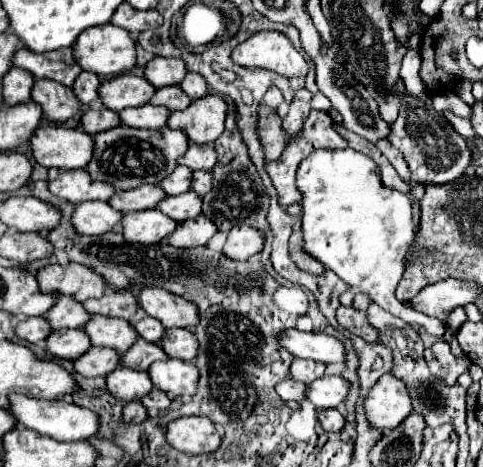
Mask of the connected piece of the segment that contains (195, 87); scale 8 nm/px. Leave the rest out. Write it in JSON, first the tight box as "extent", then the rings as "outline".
{"extent":[179,73,207,101],"outline":[[[187,73],[185,79],[179,83],[179,87],[195,101],[195,99],[201,99],[207,95],[207,83],[201,75],[197,73]]]}

